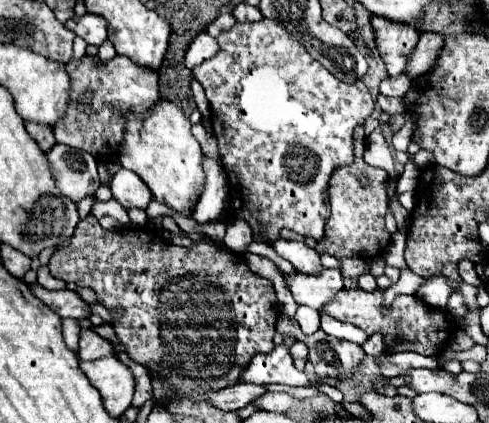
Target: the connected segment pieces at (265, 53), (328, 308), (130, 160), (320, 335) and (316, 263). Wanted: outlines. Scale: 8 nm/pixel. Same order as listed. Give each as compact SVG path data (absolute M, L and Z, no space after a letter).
M263 18L259 22L237 22L233 26L233 30L225 30L219 38L219 54L199 66L193 68L193 76L195 80L205 88L205 94L207 94L207 100L211 104L211 124L213 124L213 136L217 138L219 142L219 154L221 154L221 164L227 172L227 178L229 178L229 212L235 216L235 218L243 218L251 230L253 230L253 238L257 242L267 242L269 244L269 226L273 226L275 236L279 238L279 230L283 228L289 228L301 236L311 236L315 240L321 240L323 238L323 226L329 218L329 194L327 194L327 188L329 188L329 180L331 180L331 174L333 170L337 170L339 166L345 166L345 164L351 164L353 162L353 130L357 126L361 126L373 112L375 108L375 102L367 90L367 86L357 80L355 84L345 84L341 80L337 80L329 70L325 70L315 58L311 58L311 54L305 52L305 48L295 42L287 30L279 24L275 24L273 20L269 18Z
M351 288L351 290L341 290L331 302L325 304L323 310L337 320L351 322L351 324L359 326L367 334L373 334L377 330L383 332L387 352L411 350L411 352L419 352L419 354L429 356L429 354L437 354L437 350L449 340L451 330L445 320L445 312L425 306L425 302L421 302L415 296L397 296L389 312L385 312L383 308L385 308L383 290L365 292L361 288Z
M159 100L145 116L131 116L125 126L125 138L119 150L121 166L133 170L151 190L153 198L189 218L201 192L205 190L203 152L191 134L191 122L169 100Z
M317 330L311 336L299 334L297 340L301 340L309 348L307 358L313 362L317 374L323 378L337 378L337 380L351 378L353 368L365 356L359 344L333 338L323 330Z
M279 238L273 244L273 248L275 248L275 252L281 258L289 260L301 274L319 274L321 272L321 258L319 258L319 254L313 248L305 246L303 242L297 242L297 240L289 242L289 240Z

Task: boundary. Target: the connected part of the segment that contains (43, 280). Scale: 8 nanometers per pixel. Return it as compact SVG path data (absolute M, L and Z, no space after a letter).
M41 266L41 268L37 270L37 282L39 282L43 288L49 288L49 290L61 290L61 288L65 288L65 282L55 280L55 278L49 274L49 266Z

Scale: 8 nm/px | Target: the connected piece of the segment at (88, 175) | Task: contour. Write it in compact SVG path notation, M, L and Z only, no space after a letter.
M55 144L47 152L47 160L57 188L69 200L79 202L81 198L95 194L95 190L99 188L97 162L91 154L73 150L65 144Z

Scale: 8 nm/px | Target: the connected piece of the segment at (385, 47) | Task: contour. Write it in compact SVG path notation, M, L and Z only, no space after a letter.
M373 16L371 20L375 30L375 42L379 54L387 66L389 76L399 76L409 64L409 56L415 52L419 42L419 32L411 26L401 26L385 18Z

